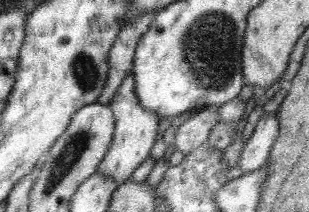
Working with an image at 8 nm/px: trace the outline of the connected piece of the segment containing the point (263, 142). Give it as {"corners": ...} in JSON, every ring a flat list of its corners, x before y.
{"corners":[[278,112,261,116,253,135,241,152,238,166,243,174,254,173,268,164,274,145,280,136,280,116]]}

